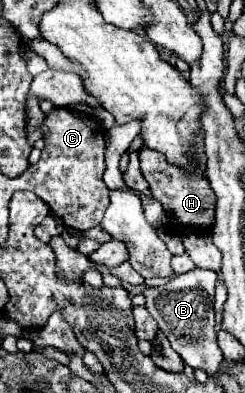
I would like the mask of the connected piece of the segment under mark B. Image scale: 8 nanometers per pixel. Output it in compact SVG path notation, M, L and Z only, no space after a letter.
M193 269L191 273L179 275L169 281L169 285L147 287L145 289L145 307L151 317L159 323L159 329L169 339L171 347L185 359L185 365L193 369L207 371L209 377L215 377L219 365L223 361L223 353L217 345L217 331L213 319L213 297L215 297L215 281L217 273L209 269Z

